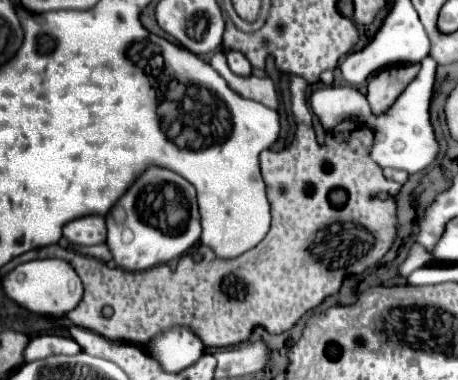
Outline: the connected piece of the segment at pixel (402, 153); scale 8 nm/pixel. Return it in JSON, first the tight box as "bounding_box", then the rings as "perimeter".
{"bounding_box":[369,56,439,174],"perimeter":[[[427,56],[421,62],[421,70],[417,78],[405,88],[405,92],[397,98],[397,102],[389,108],[387,114],[381,116],[371,116],[369,118],[369,128],[375,132],[375,144],[371,150],[371,158],[381,166],[391,166],[399,170],[407,170],[409,174],[425,170],[439,154],[439,142],[431,126],[431,96],[433,96],[433,86],[435,86],[435,70],[437,64],[431,56]]]}

